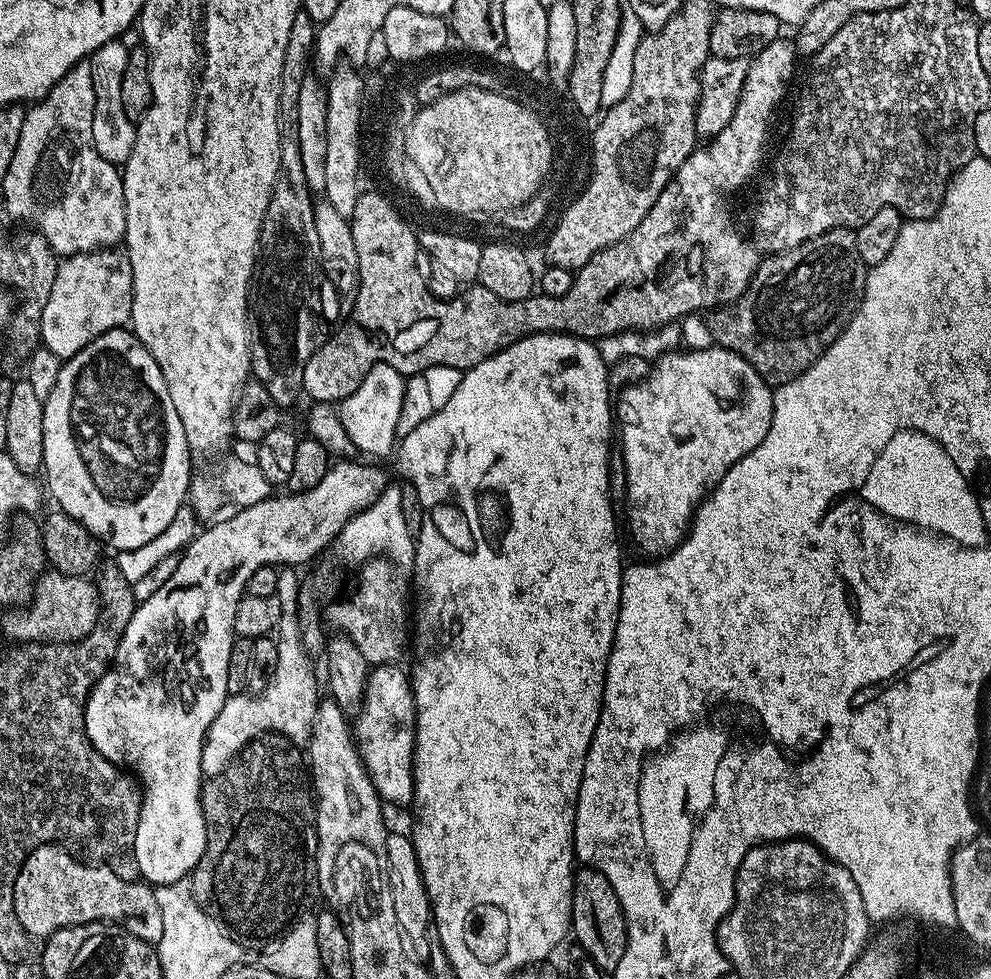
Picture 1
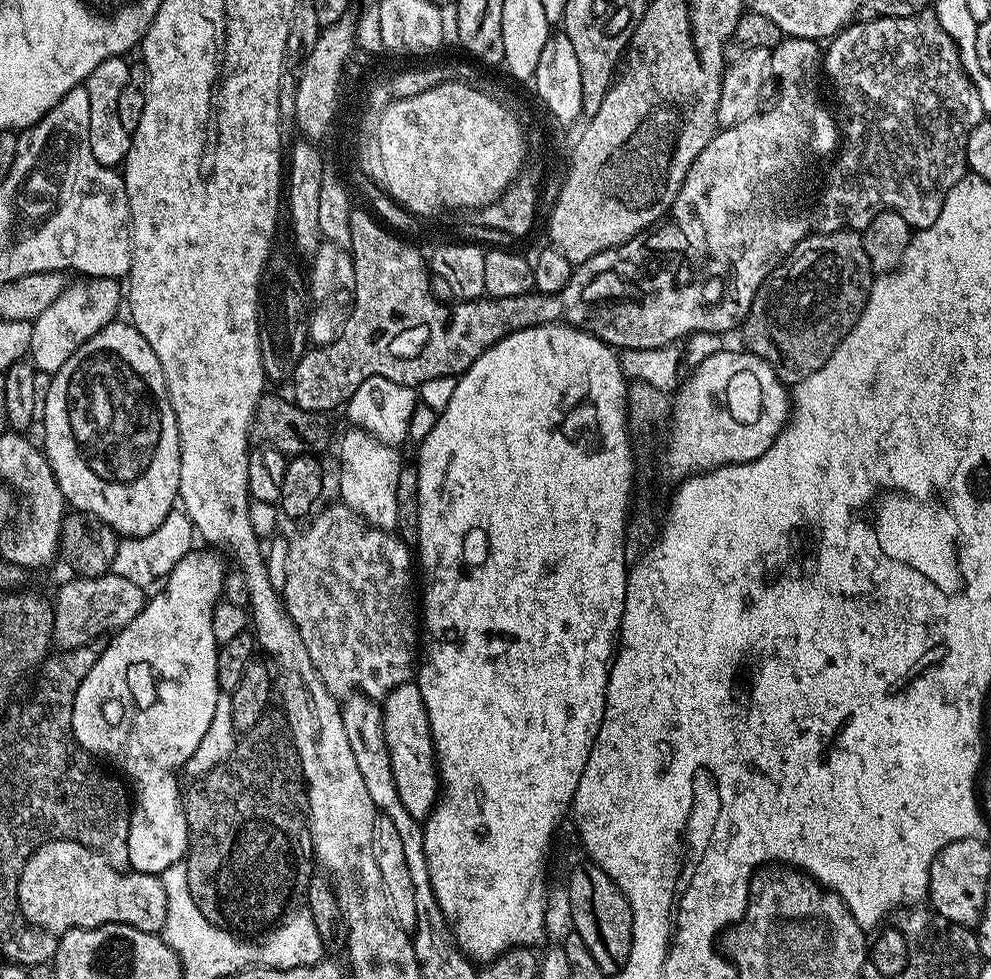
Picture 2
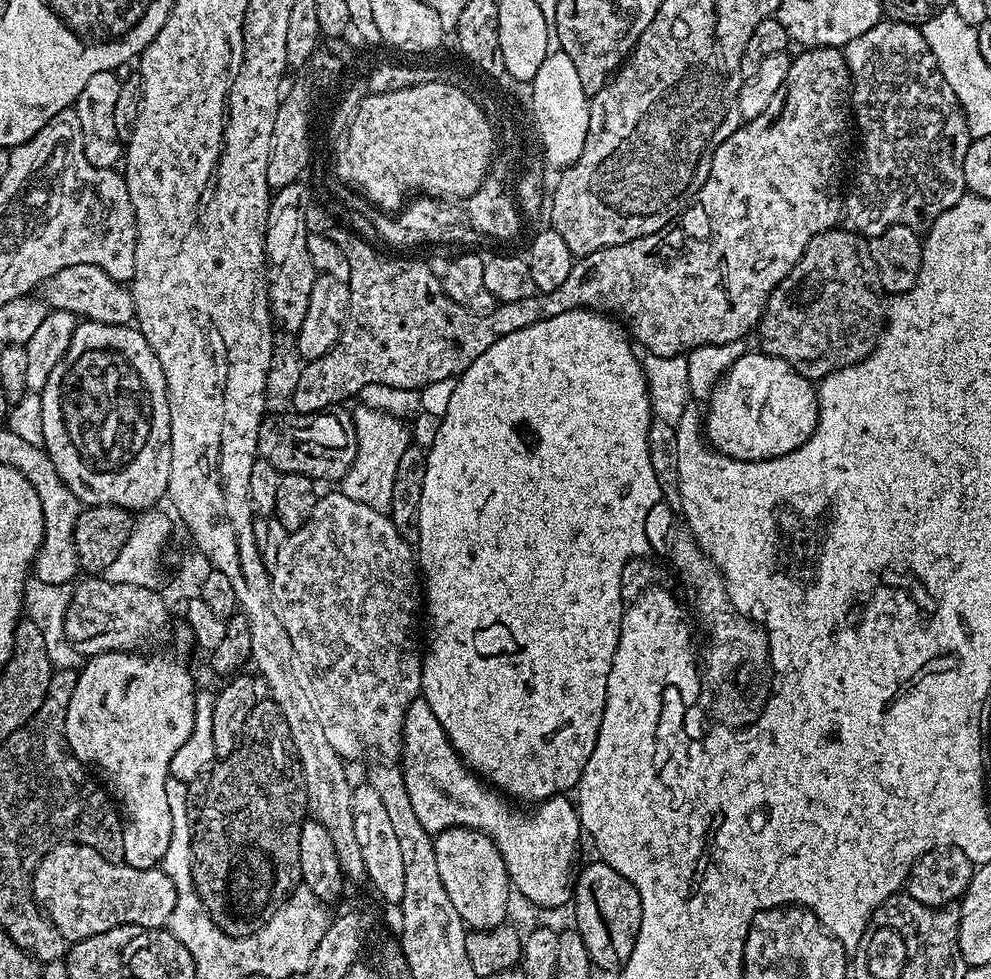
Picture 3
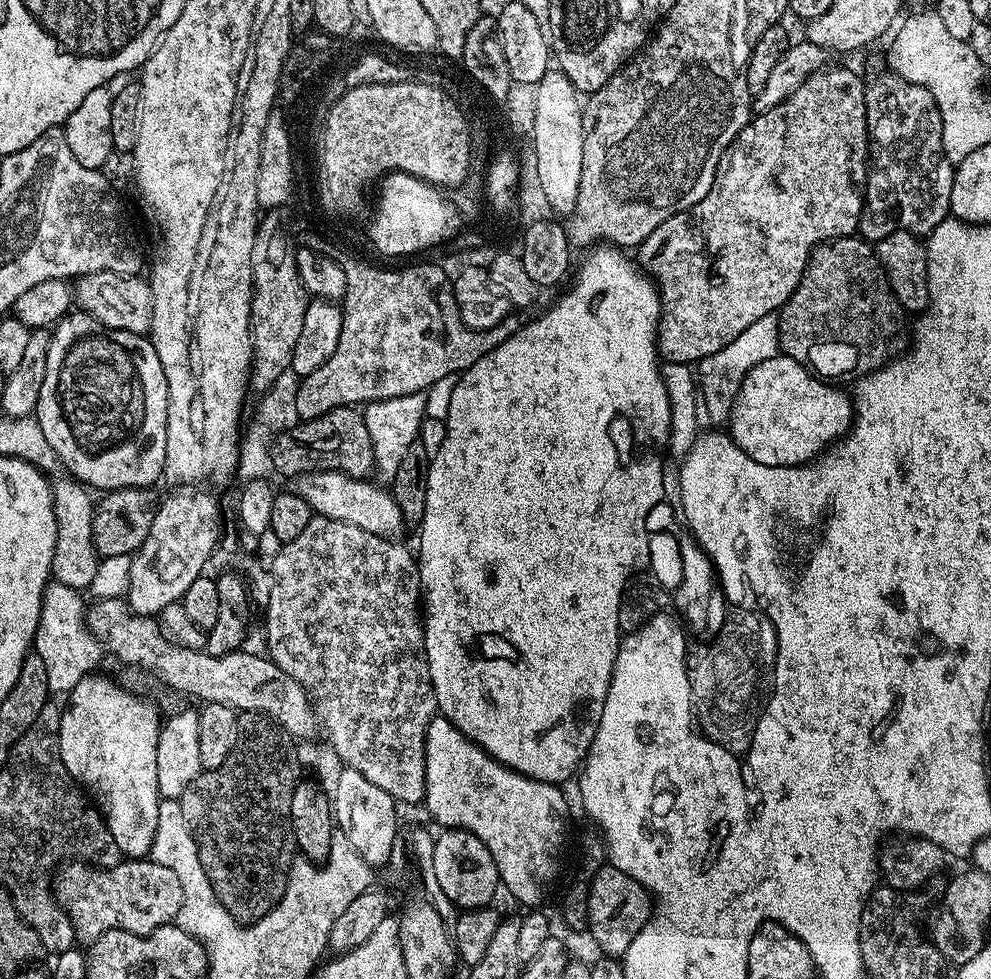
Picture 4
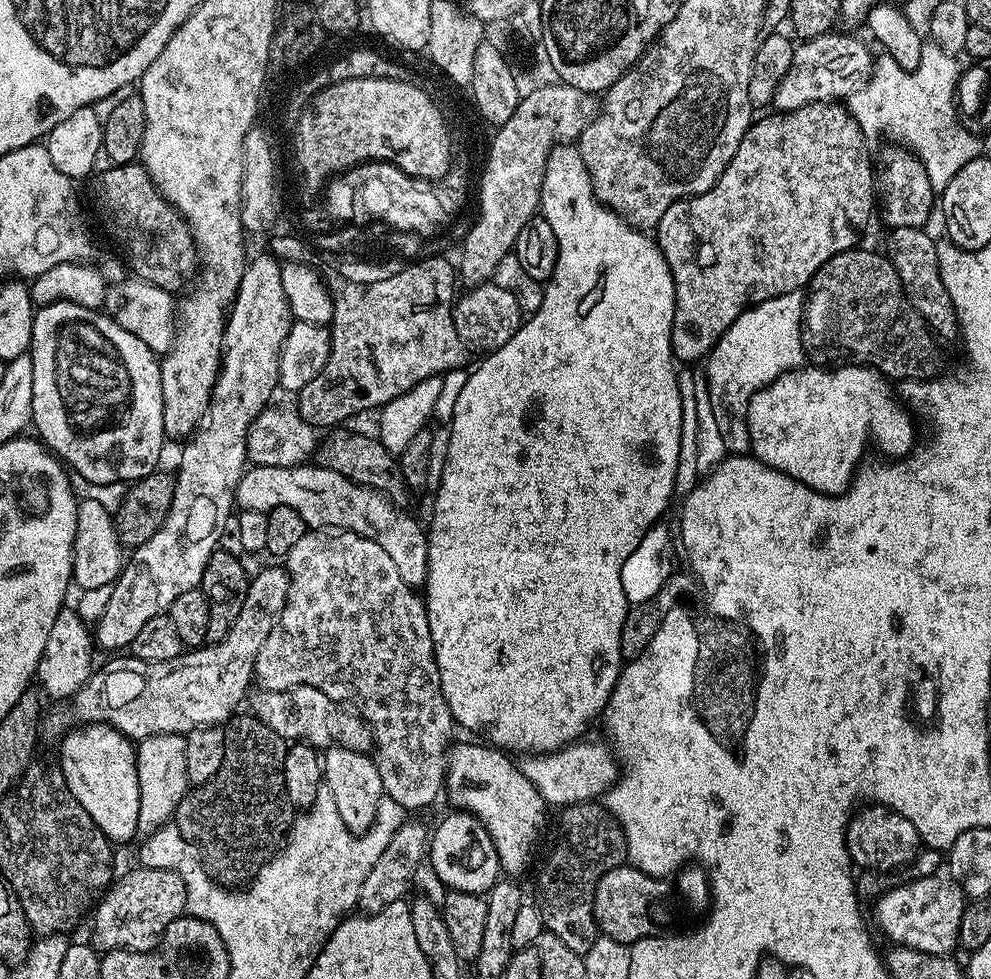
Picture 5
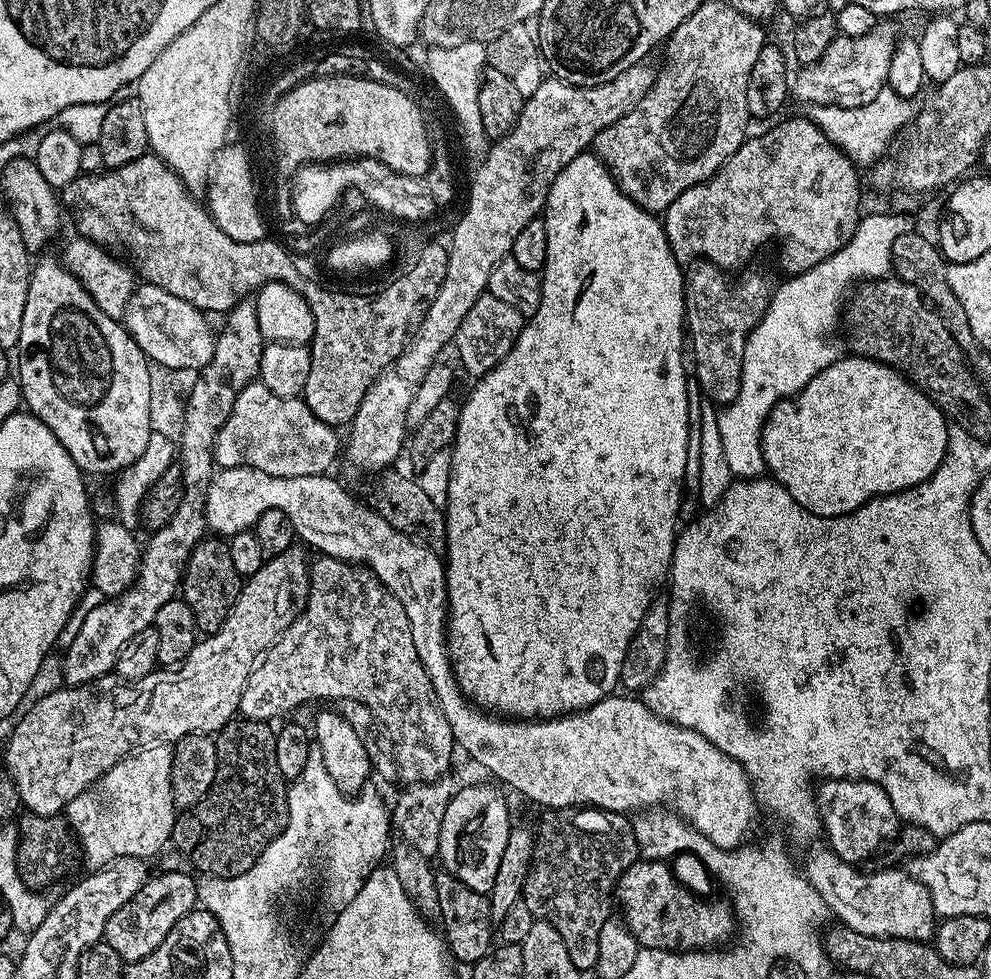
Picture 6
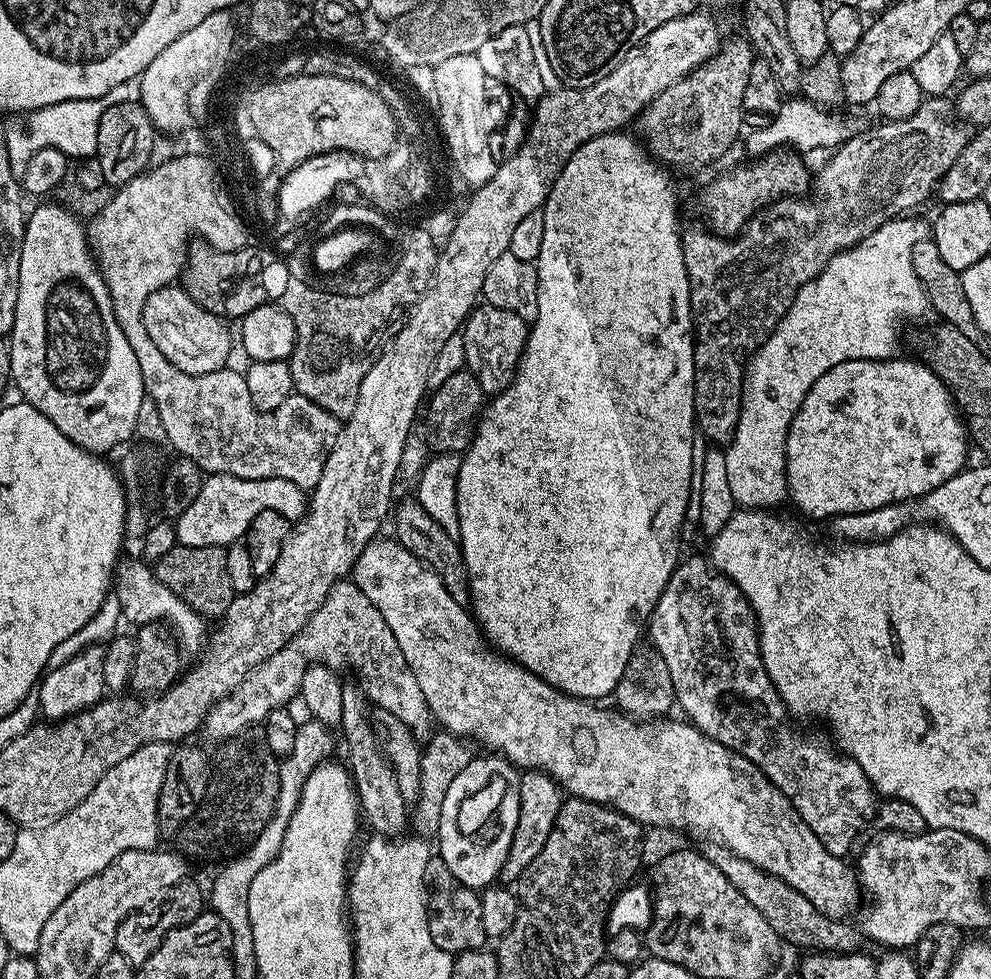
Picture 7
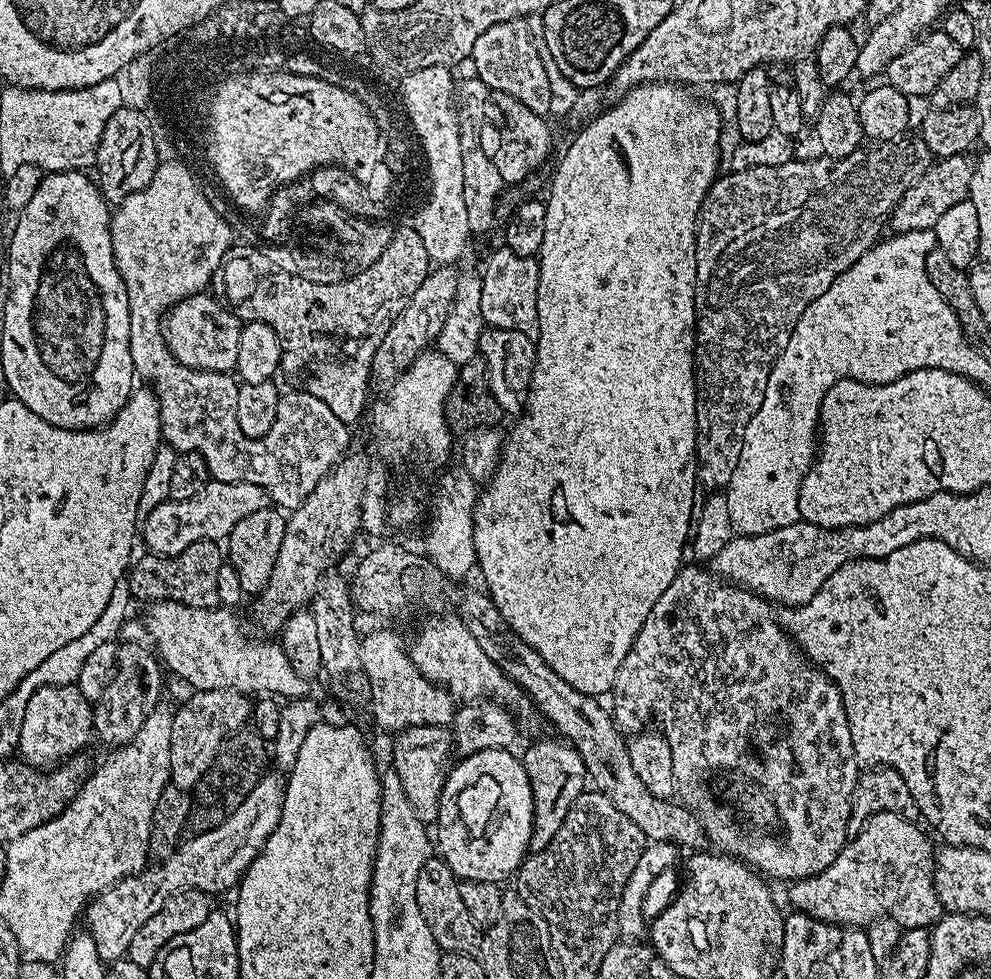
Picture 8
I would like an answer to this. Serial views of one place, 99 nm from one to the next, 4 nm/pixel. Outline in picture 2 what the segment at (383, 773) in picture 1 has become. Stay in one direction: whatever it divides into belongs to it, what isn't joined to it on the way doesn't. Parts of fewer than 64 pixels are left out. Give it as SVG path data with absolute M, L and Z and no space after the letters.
M415 682L398 686L383 701L384 733L390 750L390 766L394 770L394 782L398 786L398 798L406 810L421 822L427 820L432 807L440 798L440 774L436 766L436 751L430 730L430 718L426 714L426 702L422 702L422 690Z

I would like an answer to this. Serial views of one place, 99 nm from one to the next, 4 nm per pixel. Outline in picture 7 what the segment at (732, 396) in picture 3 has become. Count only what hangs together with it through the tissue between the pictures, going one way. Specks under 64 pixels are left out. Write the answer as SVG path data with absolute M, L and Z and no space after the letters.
M869 358L867 360L847 360L846 362L838 362L838 366L833 368L824 368L820 372L818 382L814 382L814 386L810 386L810 394L806 394L806 398L802 402L802 406L794 414L794 418L788 427L788 437L786 438L786 482L788 483L788 500L791 503L796 503L796 508L800 512L805 512L808 516L813 516L816 520L831 521L834 516L845 516L846 514L858 514L866 510L878 510L887 504L901 504L904 500L917 500L919 496L925 496L927 492L932 492L938 486L942 486L942 482L946 482L950 478L954 478L965 467L964 459L968 456L968 444L970 448L970 437L966 427L965 417L962 415L959 408L956 407L956 402L952 395L948 393L947 386L938 378L938 374L934 374L928 369L927 363L916 360L900 360L901 358Z

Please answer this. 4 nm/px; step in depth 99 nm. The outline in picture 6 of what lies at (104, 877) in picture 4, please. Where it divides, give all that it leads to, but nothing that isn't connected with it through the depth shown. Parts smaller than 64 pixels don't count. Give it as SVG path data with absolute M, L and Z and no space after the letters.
M164 872L161 876L153 875L142 886L142 890L138 890L138 894L134 894L134 898L130 898L126 906L122 906L122 910L116 910L110 916L104 931L106 943L114 946L114 950L118 950L118 954L126 962L141 960L146 958L146 954L158 950L166 934L170 934L176 923L197 907L198 880L195 875L192 876L187 876L184 872Z

